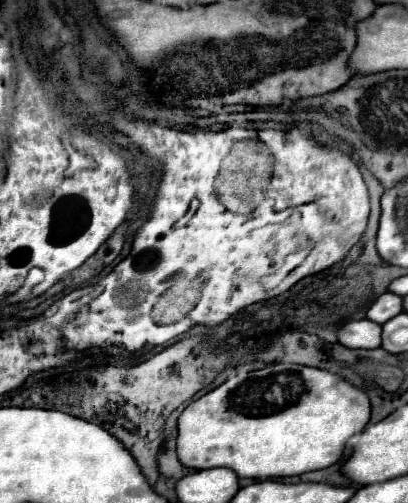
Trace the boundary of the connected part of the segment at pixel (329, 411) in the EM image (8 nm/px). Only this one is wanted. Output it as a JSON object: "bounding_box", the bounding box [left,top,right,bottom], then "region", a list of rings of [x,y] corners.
{"bounding_box":[177,360,371,479],"region":[[[255,360],[239,364],[227,382],[191,402],[183,410],[177,424],[177,454],[181,464],[187,468],[207,470],[225,466],[235,470],[239,479],[299,476],[303,472],[329,468],[339,462],[345,456],[349,440],[359,434],[369,420],[371,402],[367,392],[353,386],[343,376],[301,364],[267,364]]]}

